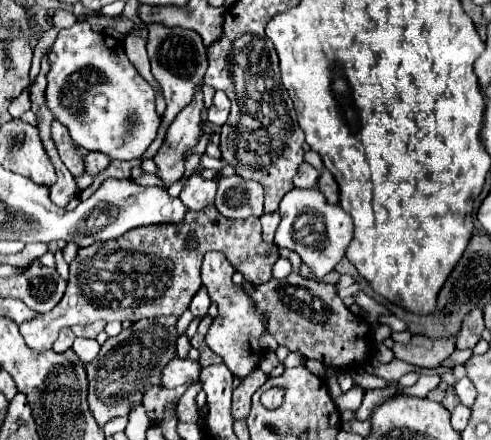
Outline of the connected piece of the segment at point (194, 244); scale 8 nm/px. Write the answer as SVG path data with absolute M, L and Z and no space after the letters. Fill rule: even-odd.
M207 206L207 208L205 208L205 210L201 210L201 212L193 212L193 210L189 210L189 212L185 214L185 218L183 218L179 224L157 224L157 226L135 228L135 230L127 232L125 236L121 236L119 240L99 242L99 244L93 244L89 250L87 250L87 248L81 248L81 250L79 250L77 260L71 264L71 274L69 274L69 276L85 276L85 262L87 262L87 276L85 276L85 280L89 280L89 290L101 290L101 304L93 304L87 296L81 296L81 294L83 294L83 292L81 292L81 284L69 284L69 286L67 286L67 292L65 292L65 296L63 296L63 300L61 300L61 302L59 302L59 304L57 304L51 312L37 314L35 318L25 320L23 324L20 324L19 330L21 336L25 338L25 344L27 344L31 350L35 350L35 352L43 352L43 350L49 350L49 348L53 346L53 342L55 342L55 340L57 340L57 336L59 336L59 330L61 330L61 328L65 328L65 326L73 326L73 324L91 324L91 322L95 322L95 320L103 320L103 322L113 322L113 320L117 320L117 322L125 322L125 320L129 320L129 322L137 322L137 320L141 320L141 318L157 318L157 316L169 316L169 314L181 316L181 314L189 308L189 302L191 302L191 298L195 296L195 292L201 288L199 268L201 268L201 260L203 260L205 252L209 252L209 250L219 250L219 252L223 252L223 254L227 256L227 260L231 260L233 268L237 268L237 270L245 276L245 280L247 280L247 282L255 282L255 284L265 284L265 282L269 282L269 280L273 278L273 264L279 260L279 248L277 248L275 244L267 244L267 242L263 242L263 240L261 240L261 224L259 224L259 218L229 220L229 218L221 216L221 214L217 212L217 208L215 208L215 206ZM103 244L125 244L125 246L121 246L117 252L113 252L113 254L107 258L107 264L105 264L105 262L103 262Z

